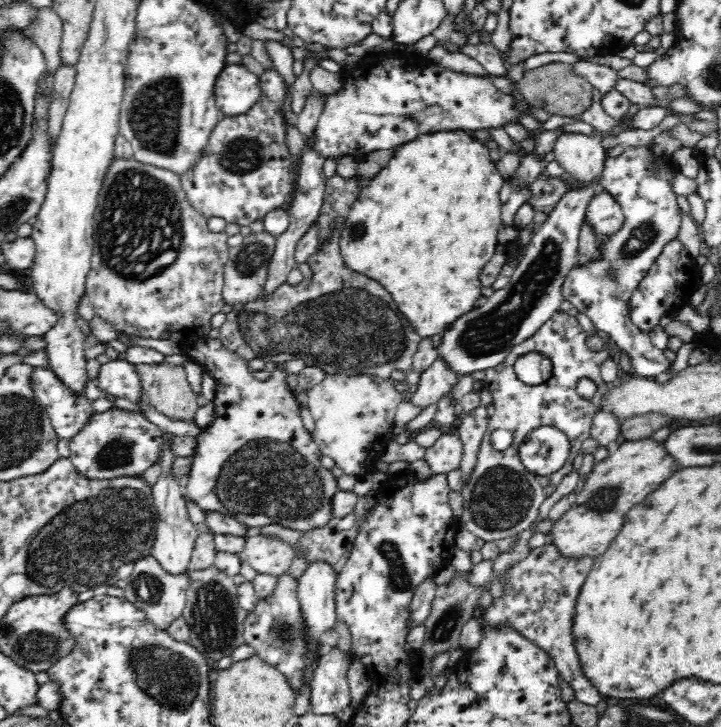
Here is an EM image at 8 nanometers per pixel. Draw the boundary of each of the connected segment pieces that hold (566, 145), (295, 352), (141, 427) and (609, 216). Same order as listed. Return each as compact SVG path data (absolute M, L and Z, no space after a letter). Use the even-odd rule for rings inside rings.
M563 131L552 148L552 158L577 185L588 184L600 174L607 151L592 135Z
M336 176L328 179L325 185L325 196L323 200L323 206L321 209L321 226L322 236L320 236L320 242L324 240L324 238L328 238L328 233L333 232L333 237L331 241L328 241L323 247L322 250L317 251L315 254L312 254L310 258L308 258L307 263L311 266L312 271L314 272L314 276L310 280L305 279L304 282L300 283L297 286L290 286L287 283L278 286L278 288L274 288L272 292L263 293L259 295L254 300L244 301L236 304L232 304L232 311L226 314L225 322L219 328L219 337L222 339L222 342L226 347L230 347L232 350L236 350L240 356L248 357L248 359L256 358L258 355L262 355L265 358L268 358L274 363L278 362L288 362L289 360L293 360L296 358L304 359L308 366L318 366L326 371L326 374L333 375L334 373L346 373L348 376L355 374L373 374L378 375L385 379L390 379L392 377L393 370L400 370L407 372L412 369L412 361L413 356L418 352L418 348L422 346L422 338L417 336L411 332L412 328L409 326L409 322L407 322L406 318L402 318L402 314L400 314L400 310L394 306L394 302L392 302L392 298L390 298L390 294L386 294L386 290L382 290L382 286L378 286L378 284L374 284L374 282L370 282L370 279L366 279L359 274L351 272L346 268L344 261L342 260L340 251L339 251L339 229L342 226L344 220L346 220L346 216L348 216L348 210L352 206L352 202L356 200L359 196L358 182L357 179L354 181L344 181L344 179ZM333 221L338 221L339 226L336 230L332 230Z
M111 407L105 412L92 411L82 423L78 434L70 439L69 459L75 469L88 480L143 478L146 470L158 464L164 432L142 413Z
M608 190L600 191L589 203L586 220L592 223L596 234L613 233L624 223L622 206Z

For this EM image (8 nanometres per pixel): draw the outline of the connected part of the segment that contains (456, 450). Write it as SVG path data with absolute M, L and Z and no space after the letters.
M455 433L441 434L425 452L425 461L435 474L448 473L458 468L462 458L463 444Z

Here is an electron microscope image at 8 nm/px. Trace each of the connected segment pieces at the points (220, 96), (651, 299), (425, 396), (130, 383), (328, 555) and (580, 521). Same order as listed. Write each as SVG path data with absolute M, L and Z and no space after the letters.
M224 64L215 78L213 93L222 114L244 114L261 98L260 75L242 64Z
M676 235L663 246L655 264L650 266L650 270L641 281L637 294L630 300L633 325L640 332L648 334L658 325L663 315L673 314L682 306L689 304L691 295L699 287L701 287L699 267Z
M438 355L432 366L421 374L418 388L412 396L412 403L428 407L434 402L438 402L443 396L458 382L459 374L452 363L444 357Z
M110 359L101 364L93 382L100 392L110 396L124 397L132 402L140 400L140 385L134 363L128 360Z
M356 511L343 517L331 515L324 526L304 531L302 540L295 548L304 550L309 563L314 559L326 559L336 564L351 553L360 526Z
M646 437L615 446L604 460L594 465L577 499L553 525L551 534L560 551L572 556L592 555L605 551L618 536L626 516L668 478L682 470L682 464L668 451L665 442Z

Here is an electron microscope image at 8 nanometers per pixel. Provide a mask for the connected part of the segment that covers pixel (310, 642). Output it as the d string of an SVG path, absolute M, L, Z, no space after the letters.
M289 569L276 575L270 594L259 597L243 624L244 644L252 647L255 656L278 670L296 696L307 688L308 676L322 658L322 642L311 636L309 620L298 597L298 584L298 576Z

